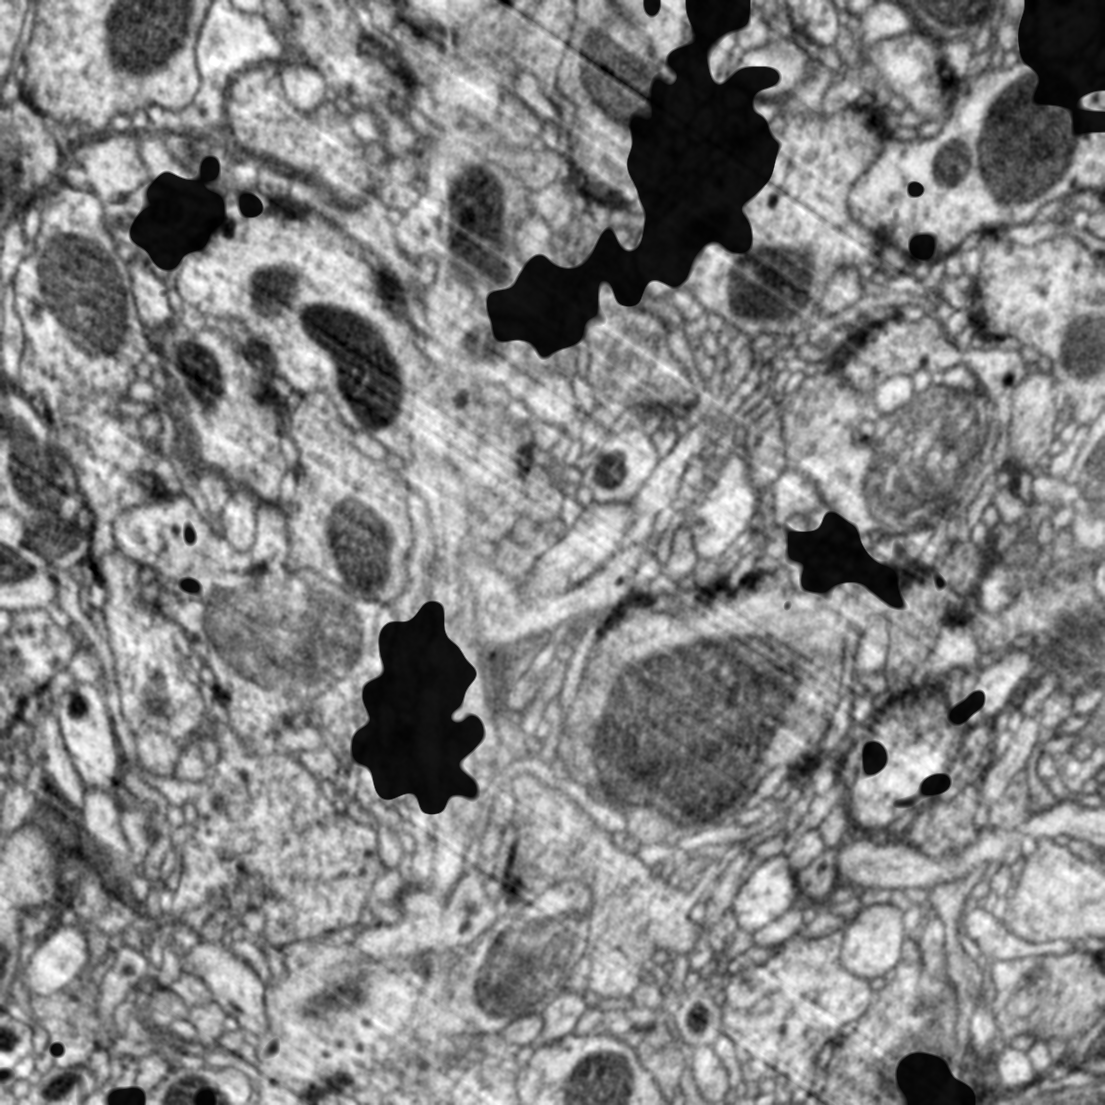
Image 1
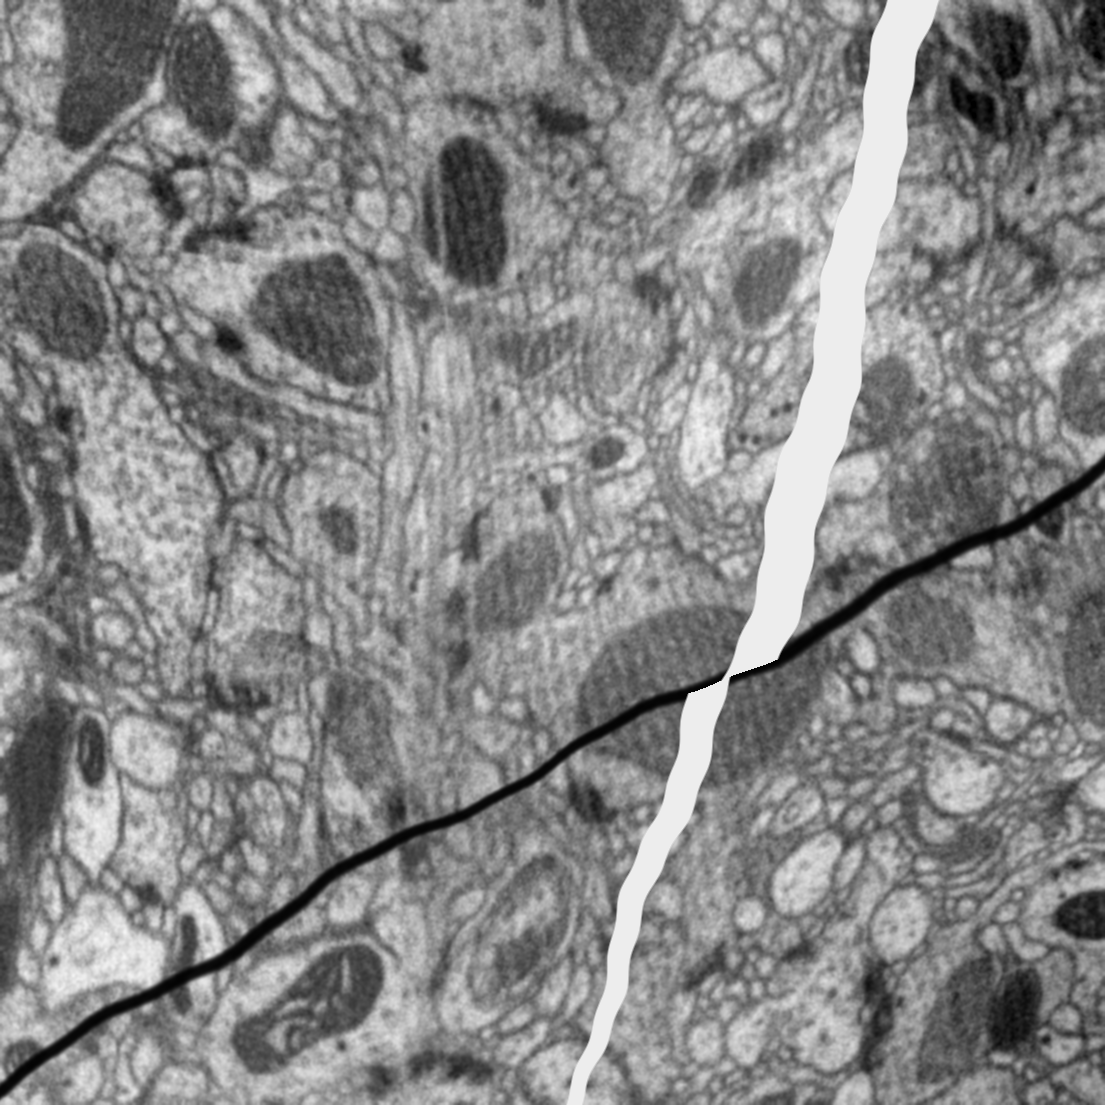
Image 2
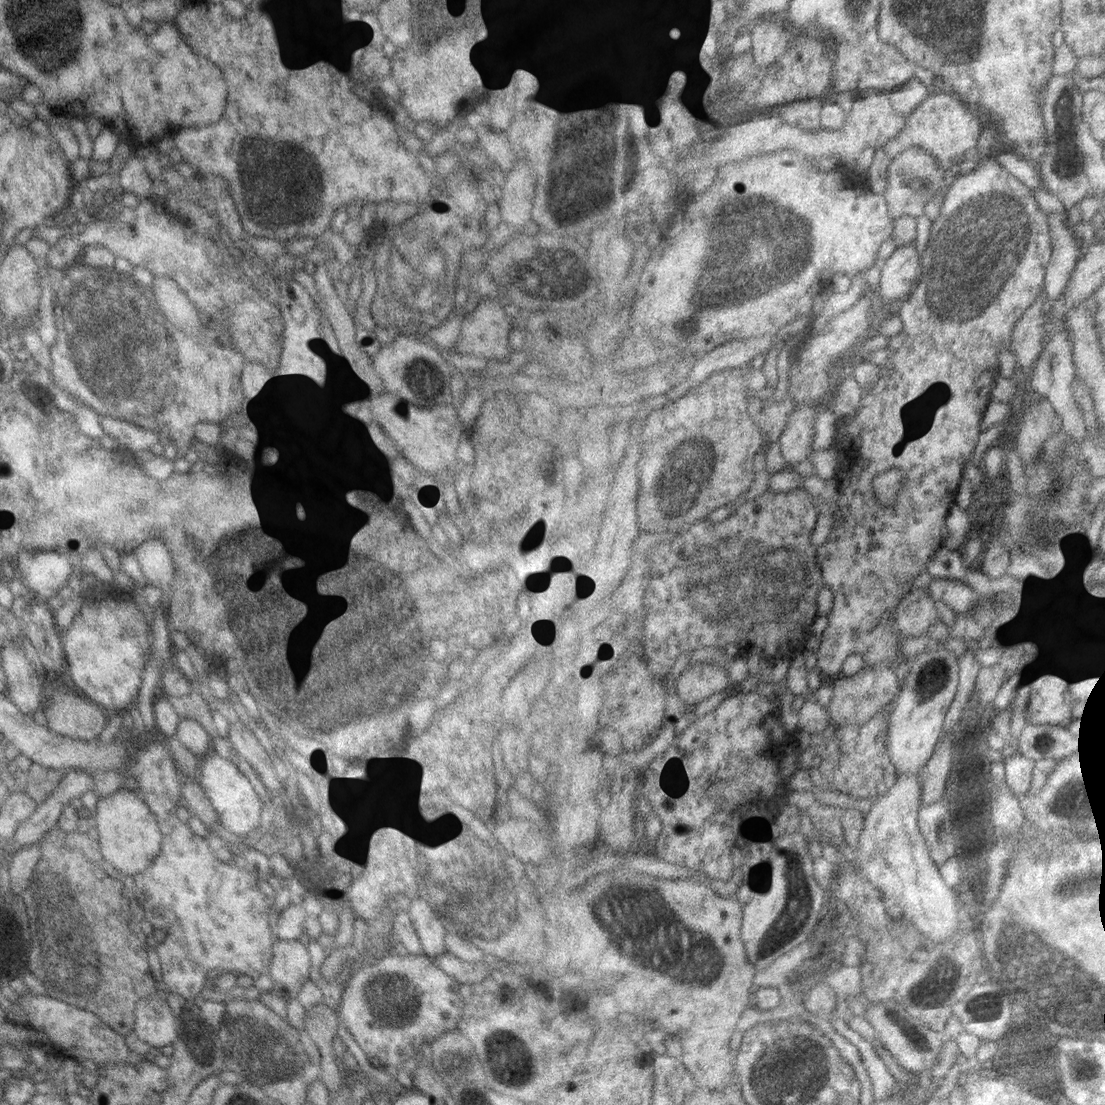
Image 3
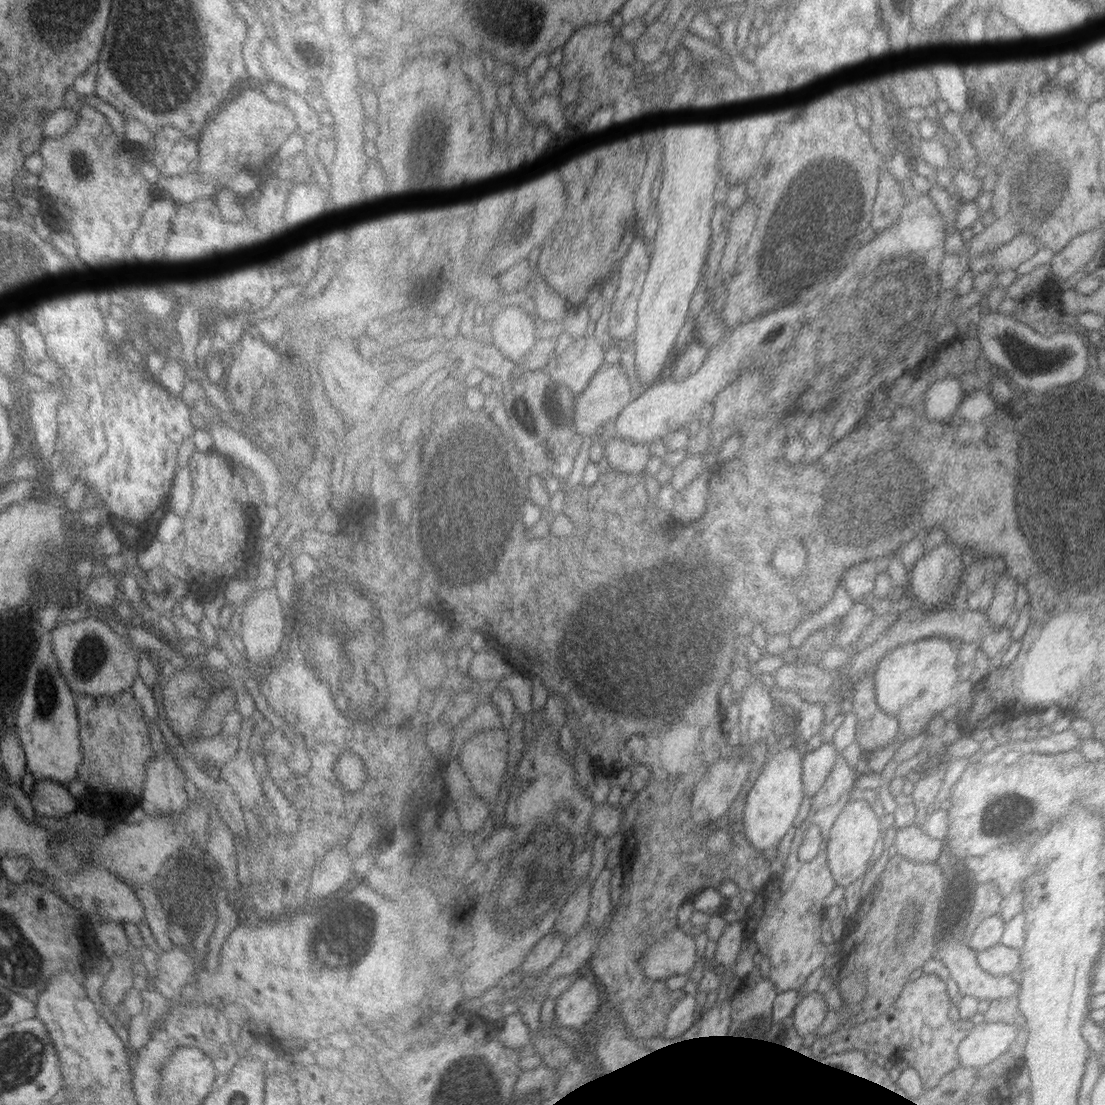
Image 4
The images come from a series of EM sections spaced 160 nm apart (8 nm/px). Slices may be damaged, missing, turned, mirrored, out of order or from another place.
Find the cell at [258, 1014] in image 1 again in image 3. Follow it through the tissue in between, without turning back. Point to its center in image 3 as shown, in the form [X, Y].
[786, 911]

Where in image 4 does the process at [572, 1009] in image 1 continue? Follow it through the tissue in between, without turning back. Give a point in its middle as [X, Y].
[573, 917]

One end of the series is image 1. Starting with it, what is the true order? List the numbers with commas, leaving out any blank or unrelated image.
1, 3, 2, 4

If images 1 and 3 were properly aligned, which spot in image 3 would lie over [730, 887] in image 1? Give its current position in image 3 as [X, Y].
[277, 792]

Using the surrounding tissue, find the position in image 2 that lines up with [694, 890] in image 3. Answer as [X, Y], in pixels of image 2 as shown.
[270, 960]

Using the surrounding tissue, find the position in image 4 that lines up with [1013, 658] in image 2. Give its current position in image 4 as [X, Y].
[953, 495]

